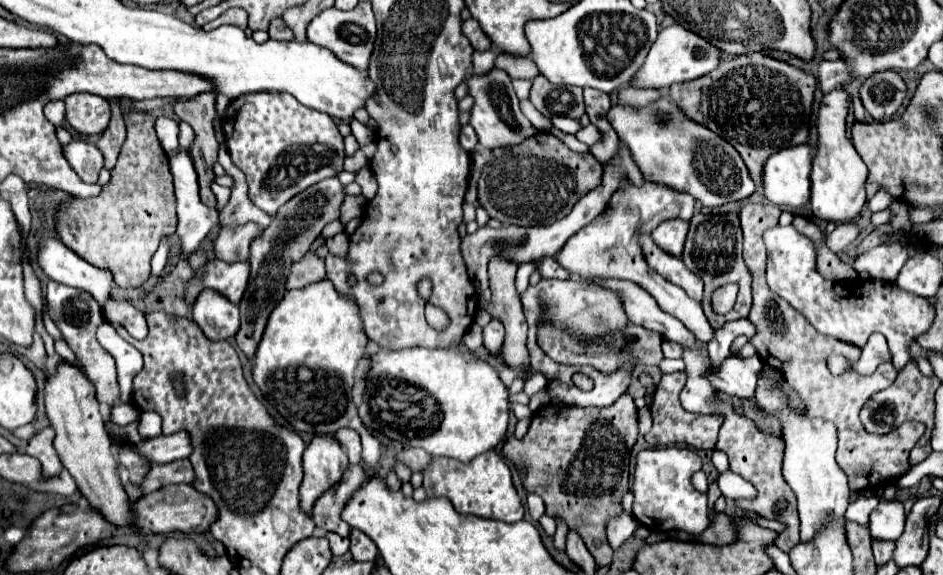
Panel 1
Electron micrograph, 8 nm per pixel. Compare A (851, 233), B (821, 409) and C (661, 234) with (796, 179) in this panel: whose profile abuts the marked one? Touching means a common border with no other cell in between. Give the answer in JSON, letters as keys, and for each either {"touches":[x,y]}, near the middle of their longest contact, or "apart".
{"A":"apart","B":{"touches":[776,205]},"C":"apart"}

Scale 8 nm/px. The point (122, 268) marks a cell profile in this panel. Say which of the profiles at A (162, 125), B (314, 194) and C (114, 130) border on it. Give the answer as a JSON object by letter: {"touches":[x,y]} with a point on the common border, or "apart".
{"A":{"touches":[157,137]},"B":"apart","C":{"touches":[124,138]}}

